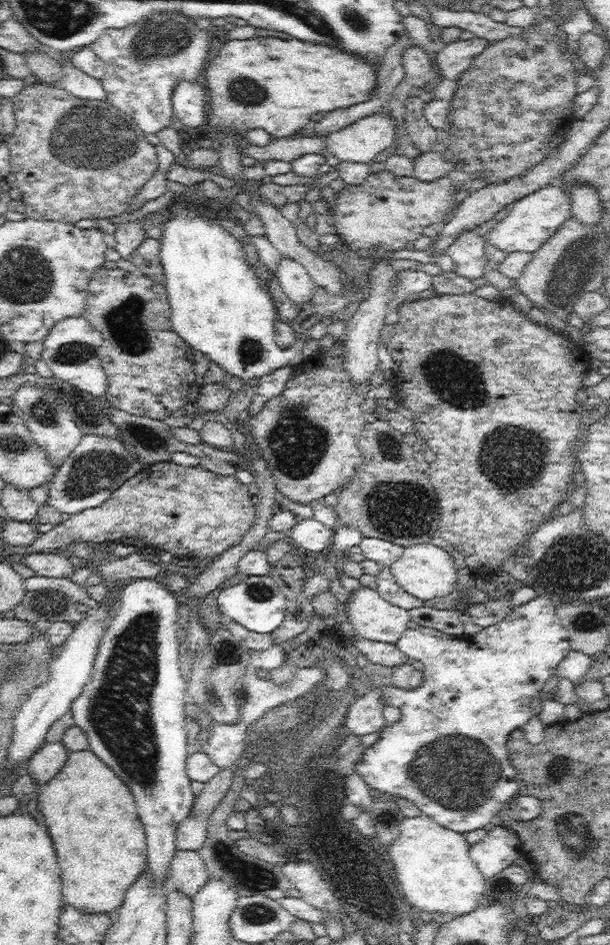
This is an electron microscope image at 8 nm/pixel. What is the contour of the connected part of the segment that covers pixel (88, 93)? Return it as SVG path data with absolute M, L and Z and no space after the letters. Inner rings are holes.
M70 63L64 64L62 70L64 75L59 86L62 86L63 90L71 92L77 98L107 100L107 93L100 80L85 76Z

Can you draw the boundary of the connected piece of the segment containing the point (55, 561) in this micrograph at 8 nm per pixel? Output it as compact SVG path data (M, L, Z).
M31 553L20 558L26 567L34 571L37 576L48 578L69 577L76 572L76 568L69 562L66 555L53 553Z

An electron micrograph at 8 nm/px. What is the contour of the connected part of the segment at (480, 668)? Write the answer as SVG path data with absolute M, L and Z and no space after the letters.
M543 594L527 604L514 606L502 622L487 626L472 636L447 635L419 625L406 629L396 646L422 662L422 680L416 690L394 686L378 688L384 706L399 708L401 718L394 723L386 722L376 743L360 756L354 772L368 783L370 789L408 799L421 813L444 828L459 833L482 828L490 824L492 818L506 812L508 803L519 791L520 783L509 758L507 742L512 731L532 718L530 701L573 650L569 632L556 615L554 602Z

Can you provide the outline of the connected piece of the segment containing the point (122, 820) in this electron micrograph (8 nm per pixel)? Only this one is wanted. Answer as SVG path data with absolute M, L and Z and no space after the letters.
M89 748L70 751L64 766L47 783L40 784L37 806L46 819L62 870L62 900L82 912L115 915L126 890L147 866L147 838L128 785Z

